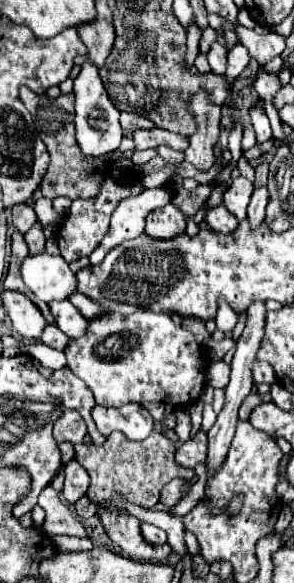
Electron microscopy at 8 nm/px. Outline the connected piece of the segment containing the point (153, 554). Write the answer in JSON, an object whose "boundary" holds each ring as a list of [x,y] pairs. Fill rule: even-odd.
{"boundary":[[[100,509],[98,515],[102,517],[104,529],[108,533],[108,537],[120,545],[120,549],[124,551],[126,557],[138,559],[138,561],[152,561],[152,563],[166,563],[168,557],[172,555],[170,545],[144,545],[142,537],[138,535],[138,527],[136,527],[136,519],[124,511],[114,513],[108,509]]]}

